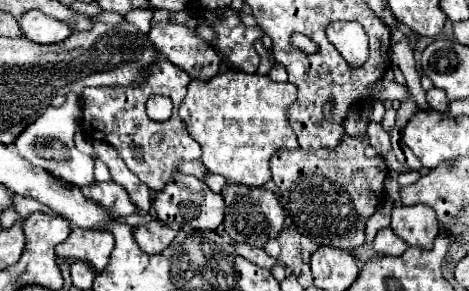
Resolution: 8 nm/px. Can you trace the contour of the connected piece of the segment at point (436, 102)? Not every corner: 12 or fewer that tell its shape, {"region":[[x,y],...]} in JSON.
{"region":[[430,88],[426,92],[432,110],[446,112],[448,98],[444,90]]}

